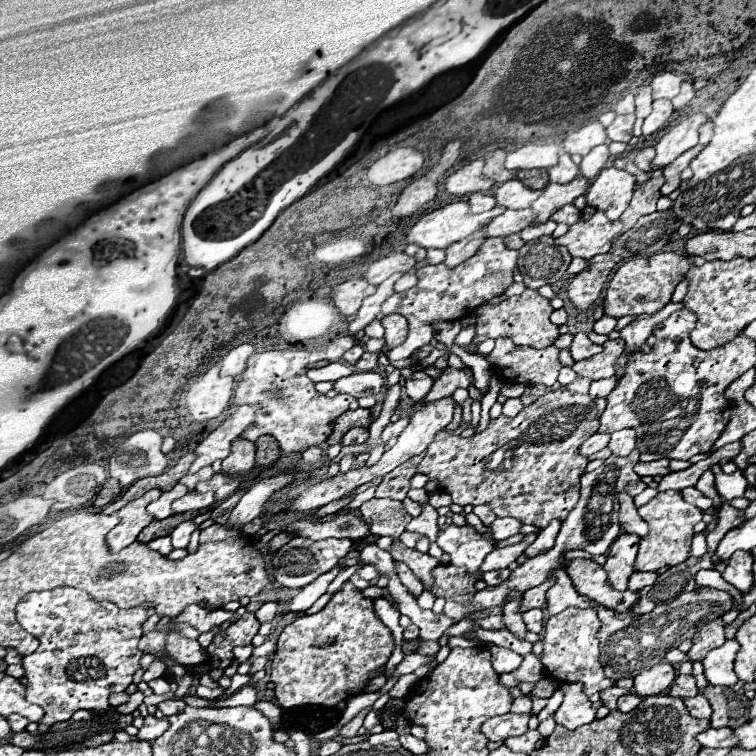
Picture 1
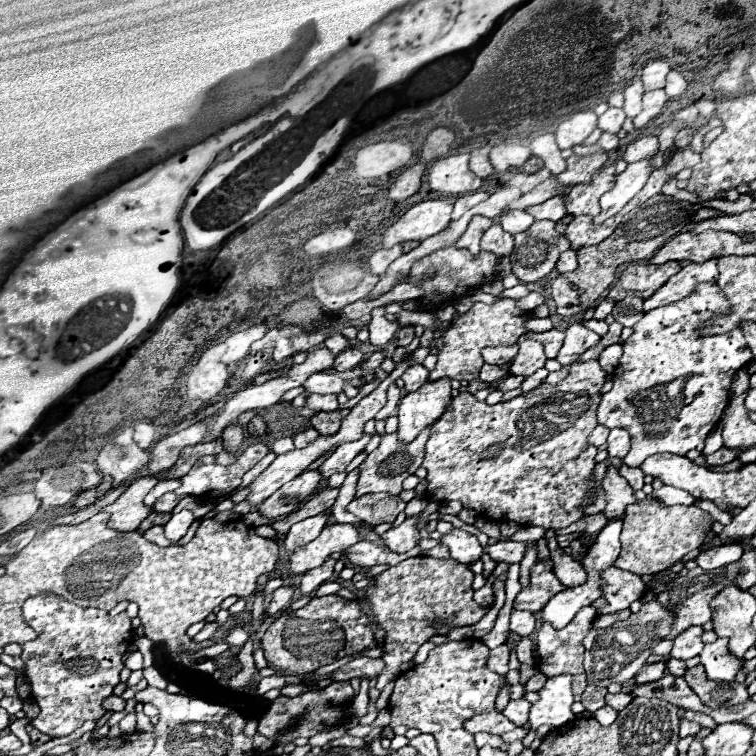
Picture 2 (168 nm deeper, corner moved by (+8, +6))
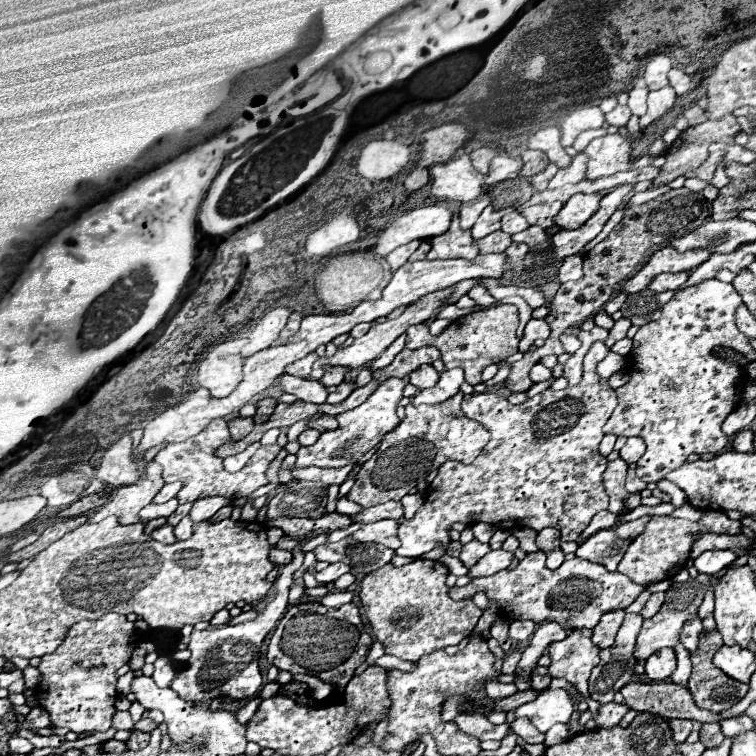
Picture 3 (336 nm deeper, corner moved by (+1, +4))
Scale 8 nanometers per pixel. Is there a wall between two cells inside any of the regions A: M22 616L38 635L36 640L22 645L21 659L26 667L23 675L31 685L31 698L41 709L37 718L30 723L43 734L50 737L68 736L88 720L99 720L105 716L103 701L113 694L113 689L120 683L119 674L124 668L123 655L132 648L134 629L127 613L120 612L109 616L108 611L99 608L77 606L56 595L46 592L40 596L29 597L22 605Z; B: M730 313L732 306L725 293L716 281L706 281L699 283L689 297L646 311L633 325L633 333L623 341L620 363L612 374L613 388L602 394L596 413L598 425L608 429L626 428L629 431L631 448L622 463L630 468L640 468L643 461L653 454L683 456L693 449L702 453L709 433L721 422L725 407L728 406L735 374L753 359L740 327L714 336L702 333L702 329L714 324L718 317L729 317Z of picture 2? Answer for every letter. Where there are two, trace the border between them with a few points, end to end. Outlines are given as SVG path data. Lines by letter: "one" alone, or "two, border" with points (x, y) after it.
A: one
B: one

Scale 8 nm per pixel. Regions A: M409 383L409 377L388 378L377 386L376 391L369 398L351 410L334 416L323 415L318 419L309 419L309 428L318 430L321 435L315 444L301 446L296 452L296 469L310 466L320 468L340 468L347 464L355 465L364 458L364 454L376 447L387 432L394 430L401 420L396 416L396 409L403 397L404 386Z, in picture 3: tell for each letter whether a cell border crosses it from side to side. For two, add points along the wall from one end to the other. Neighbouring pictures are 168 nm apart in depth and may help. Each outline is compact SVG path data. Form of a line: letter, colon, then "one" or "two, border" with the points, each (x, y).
A: two, border (336, 417), (338, 425), (321, 433)

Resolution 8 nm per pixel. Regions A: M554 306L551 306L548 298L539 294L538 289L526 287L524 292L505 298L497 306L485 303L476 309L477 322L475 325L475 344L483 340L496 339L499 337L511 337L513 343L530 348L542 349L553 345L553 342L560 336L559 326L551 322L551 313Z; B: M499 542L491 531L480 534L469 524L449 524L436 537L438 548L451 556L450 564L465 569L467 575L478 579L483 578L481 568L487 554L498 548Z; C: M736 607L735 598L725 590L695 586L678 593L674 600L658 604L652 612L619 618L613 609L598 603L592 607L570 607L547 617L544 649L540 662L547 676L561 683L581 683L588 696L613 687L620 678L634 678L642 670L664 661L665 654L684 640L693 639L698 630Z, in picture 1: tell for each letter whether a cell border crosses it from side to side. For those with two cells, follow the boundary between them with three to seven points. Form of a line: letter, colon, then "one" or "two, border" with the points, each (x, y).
A: one
B: one
C: two, border (592, 607), (601, 623), (600, 630), (597, 633), (599, 661), (604, 672), (614, 681)

